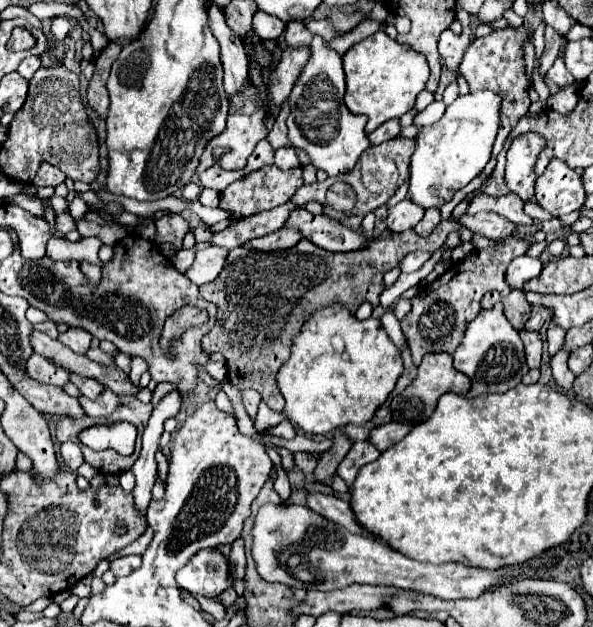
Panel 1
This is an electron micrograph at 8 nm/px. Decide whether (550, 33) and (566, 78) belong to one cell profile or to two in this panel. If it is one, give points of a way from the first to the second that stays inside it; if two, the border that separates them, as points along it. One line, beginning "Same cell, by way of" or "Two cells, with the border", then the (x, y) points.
Two cells, with the border (545, 75), (547, 74), (547, 71), (551, 68), (551, 65), (553, 65), (553, 63), (555, 62), (555, 59), (559, 56), (559, 53), (562, 52)

